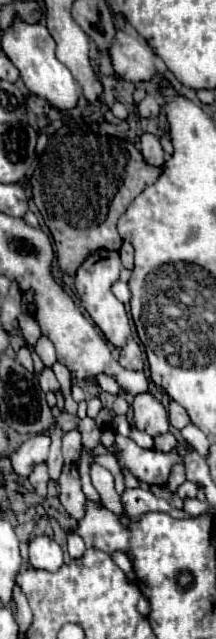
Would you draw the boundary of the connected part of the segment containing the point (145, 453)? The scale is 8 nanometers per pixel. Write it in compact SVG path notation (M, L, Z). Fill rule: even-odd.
M102 429L100 443L118 447L118 465L122 473L132 473L138 481L148 485L166 485L176 463L182 463L182 455L172 449L168 453L158 449L142 449L132 439L118 435L112 429Z

